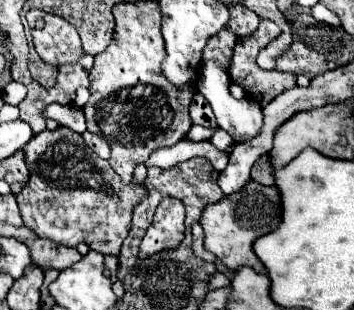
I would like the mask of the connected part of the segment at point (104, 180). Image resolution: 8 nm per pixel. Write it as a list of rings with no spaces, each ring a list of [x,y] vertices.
[[[65,126],[43,130],[33,136],[23,150],[29,182],[23,192],[17,194],[17,204],[25,226],[57,244],[77,246],[85,242],[101,254],[119,254],[121,242],[131,228],[131,212],[135,204],[147,196],[145,188],[121,184],[121,178],[113,172],[109,162],[95,156],[81,134]]]

